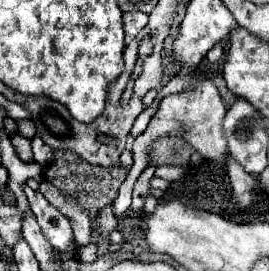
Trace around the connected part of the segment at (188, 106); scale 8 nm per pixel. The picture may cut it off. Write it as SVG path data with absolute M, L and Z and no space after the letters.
M198 72L196 74L196 80L192 82L192 88L180 92L180 94L170 94L170 96L164 96L162 102L160 102L160 110L156 112L156 116L150 120L146 132L142 136L138 136L134 140L134 164L126 176L126 180L122 182L120 190L118 190L118 196L116 200L112 202L112 212L116 218L122 218L126 214L126 210L130 208L130 198L132 198L132 186L136 182L136 178L140 176L140 172L148 166L148 148L150 148L150 142L156 140L158 136L174 136L178 134L180 130L184 130L184 136L186 140L194 146L194 150L204 158L204 160L210 160L214 164L220 164L224 166L224 170L228 170L228 160L230 160L230 154L228 154L228 144L226 144L226 138L222 136L222 118L224 118L224 112L226 112L226 106L222 104L222 98L216 90L216 86L208 80L208 78L200 78L202 74Z

